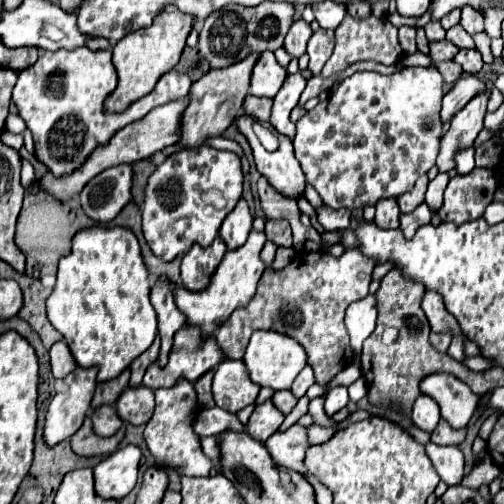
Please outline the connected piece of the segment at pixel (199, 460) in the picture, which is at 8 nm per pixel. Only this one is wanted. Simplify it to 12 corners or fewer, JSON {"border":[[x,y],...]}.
{"border":[[194,386],[156,390],[146,424],[150,454],[182,476],[208,476],[212,460],[192,430]]}

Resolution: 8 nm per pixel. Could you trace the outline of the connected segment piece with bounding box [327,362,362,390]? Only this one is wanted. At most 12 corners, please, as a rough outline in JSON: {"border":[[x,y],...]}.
{"border":[[350,363],[327,384],[348,387],[361,376],[361,364]]}

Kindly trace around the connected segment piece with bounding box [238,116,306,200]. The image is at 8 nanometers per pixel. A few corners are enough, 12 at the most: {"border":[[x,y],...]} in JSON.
{"border":[[238,118],[250,142],[258,172],[286,198],[306,190],[292,142],[266,126],[280,140],[276,152],[264,150],[252,130],[252,118]]}

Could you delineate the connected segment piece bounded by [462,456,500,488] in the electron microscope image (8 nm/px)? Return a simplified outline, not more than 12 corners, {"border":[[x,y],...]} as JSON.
{"border":[[488,456],[478,462],[462,484],[480,488],[500,476]]}

